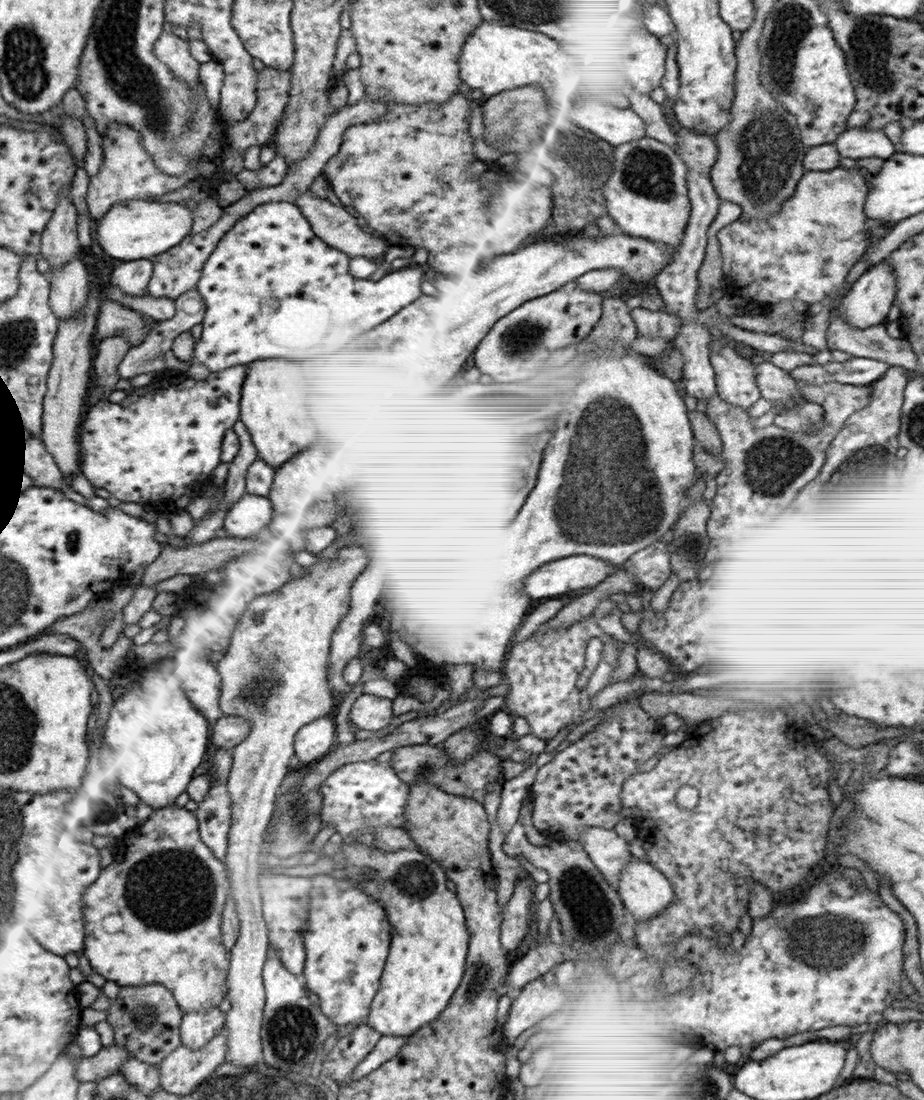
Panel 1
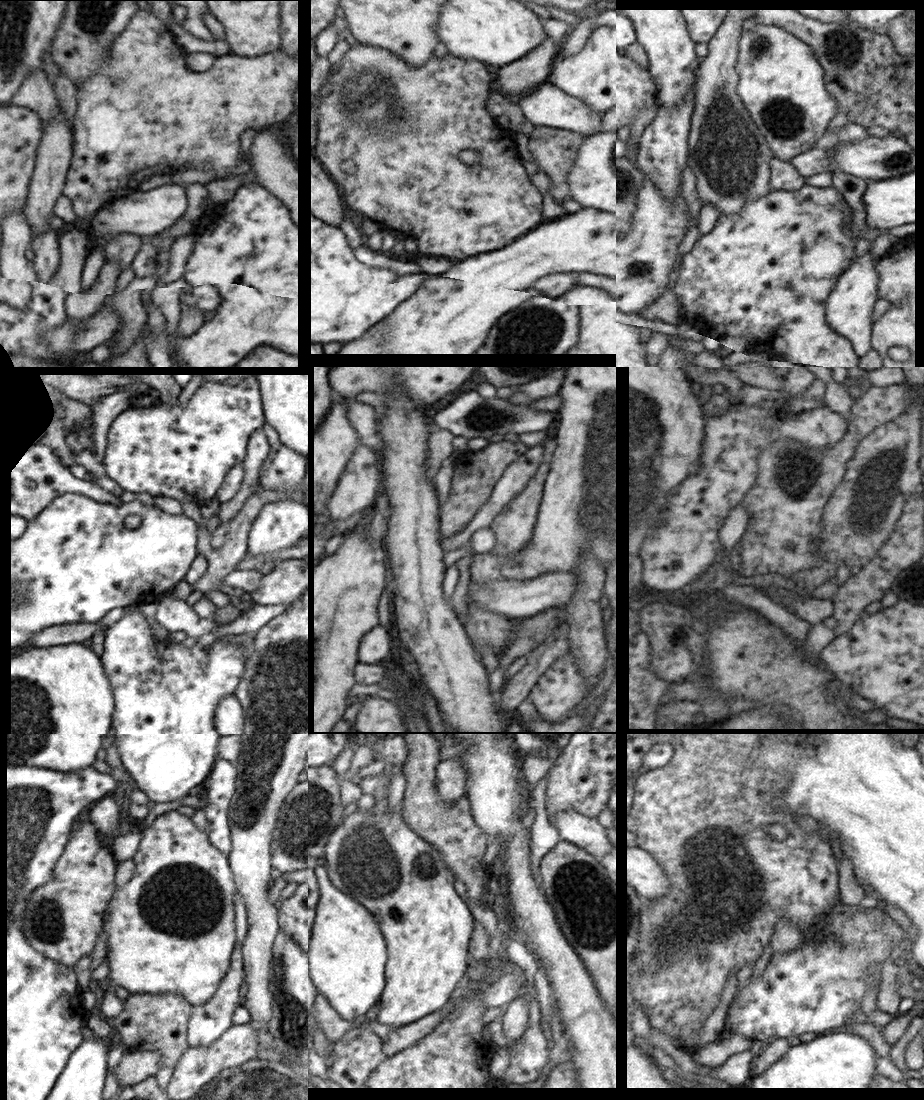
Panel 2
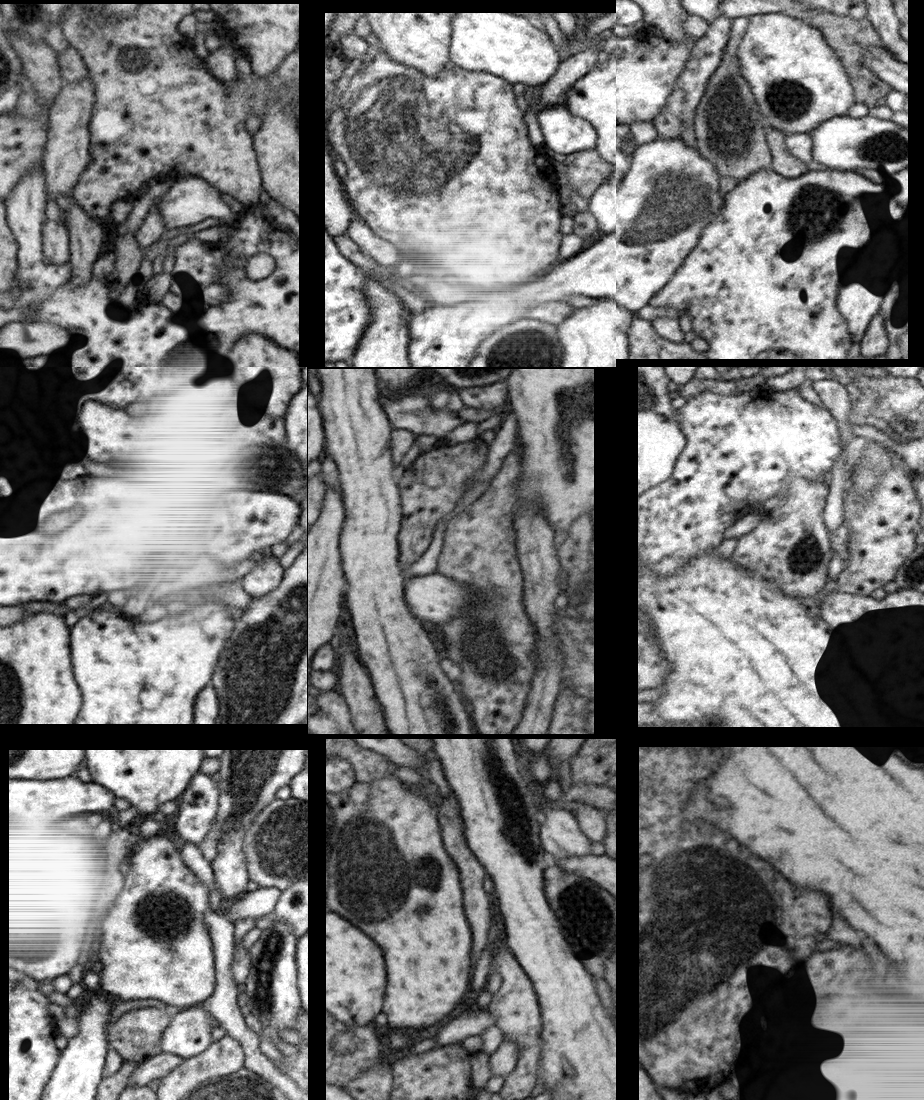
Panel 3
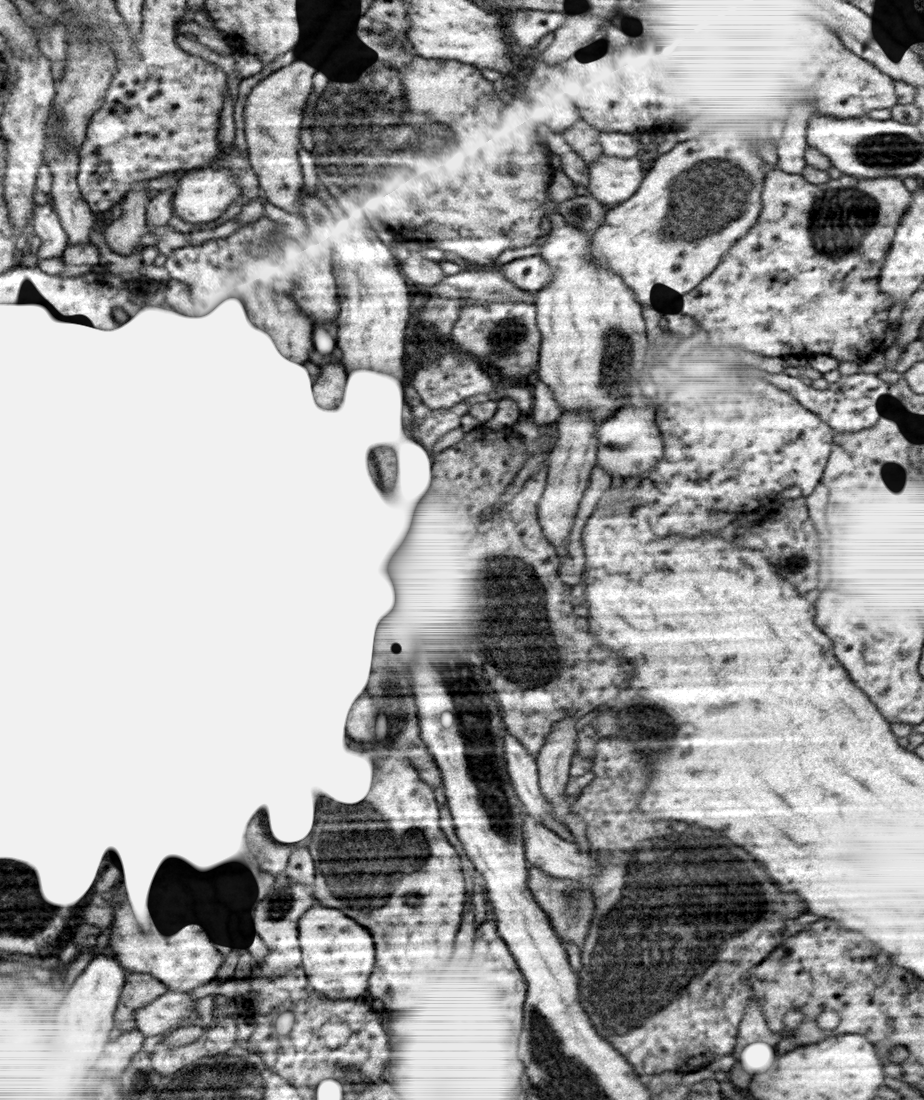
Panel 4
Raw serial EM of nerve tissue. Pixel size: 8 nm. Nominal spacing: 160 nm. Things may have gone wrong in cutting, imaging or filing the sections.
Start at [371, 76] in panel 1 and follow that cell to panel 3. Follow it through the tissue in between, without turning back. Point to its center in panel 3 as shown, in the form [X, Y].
[413, 22]

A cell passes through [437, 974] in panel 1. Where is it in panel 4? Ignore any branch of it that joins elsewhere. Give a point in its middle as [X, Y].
[384, 819]

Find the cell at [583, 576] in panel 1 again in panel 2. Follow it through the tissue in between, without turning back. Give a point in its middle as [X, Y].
[516, 599]

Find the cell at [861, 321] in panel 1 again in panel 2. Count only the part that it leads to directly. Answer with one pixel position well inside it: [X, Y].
[849, 309]

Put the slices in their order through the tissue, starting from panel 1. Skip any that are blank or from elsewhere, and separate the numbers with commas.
1, 2, 3, 4

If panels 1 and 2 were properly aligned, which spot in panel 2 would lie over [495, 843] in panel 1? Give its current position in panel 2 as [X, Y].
[502, 841]

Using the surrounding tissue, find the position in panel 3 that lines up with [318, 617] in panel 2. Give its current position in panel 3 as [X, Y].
[298, 607]

